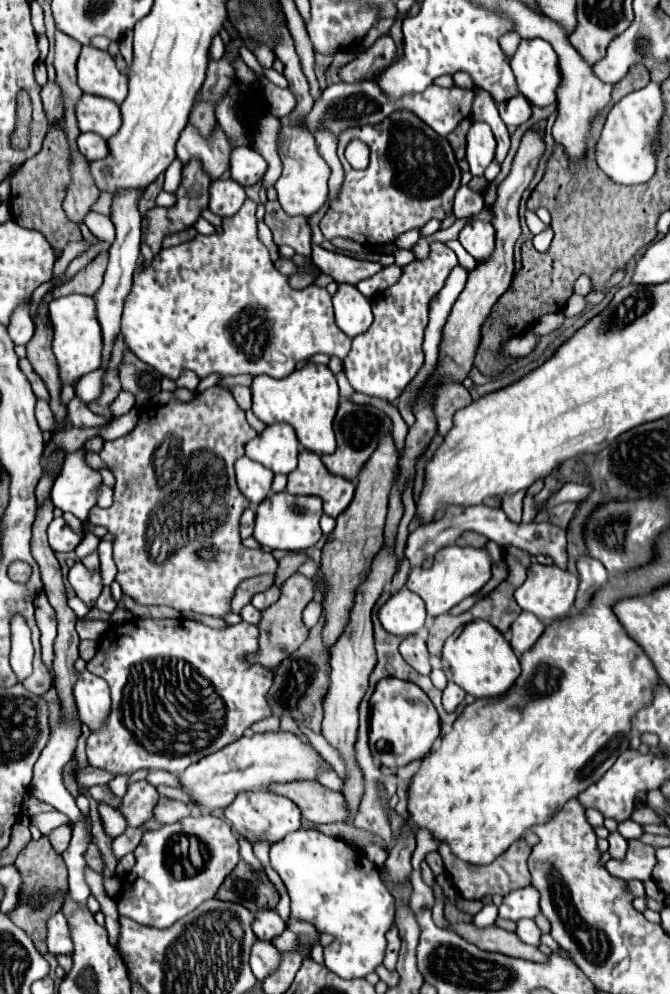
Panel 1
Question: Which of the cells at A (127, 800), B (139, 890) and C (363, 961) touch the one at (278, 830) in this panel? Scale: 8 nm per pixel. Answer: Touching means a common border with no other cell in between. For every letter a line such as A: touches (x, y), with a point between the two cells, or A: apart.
A: apart
B: touches (230, 824)
C: touches (285, 836)

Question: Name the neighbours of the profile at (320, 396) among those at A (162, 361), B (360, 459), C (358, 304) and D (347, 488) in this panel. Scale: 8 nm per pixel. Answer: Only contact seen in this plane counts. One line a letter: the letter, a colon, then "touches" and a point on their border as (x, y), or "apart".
A: touches (275, 377)
B: touches (333, 431)
C: apart
D: touches (311, 450)

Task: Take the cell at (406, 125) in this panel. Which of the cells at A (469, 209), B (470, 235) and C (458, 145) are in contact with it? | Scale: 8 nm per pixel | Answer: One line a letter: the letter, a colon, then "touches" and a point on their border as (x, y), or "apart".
A: touches (453, 198)
B: apart
C: touches (453, 153)

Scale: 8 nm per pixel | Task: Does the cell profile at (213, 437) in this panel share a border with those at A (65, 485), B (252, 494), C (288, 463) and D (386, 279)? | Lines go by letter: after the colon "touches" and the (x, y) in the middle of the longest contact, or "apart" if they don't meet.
A: touches (89, 512)
B: touches (237, 484)
C: touches (247, 442)
D: apart

